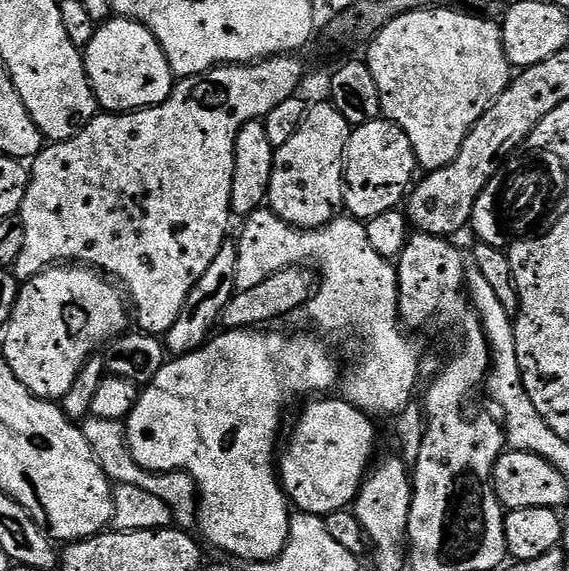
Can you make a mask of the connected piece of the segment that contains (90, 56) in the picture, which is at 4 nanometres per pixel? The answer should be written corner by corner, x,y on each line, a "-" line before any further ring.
113,16
97,29
94,40
83,47
84,67
99,109
104,112
131,112
161,106
172,94
174,75
162,44
151,30
132,18

